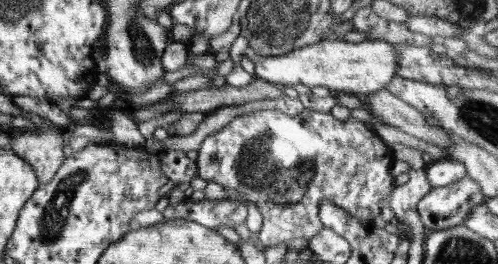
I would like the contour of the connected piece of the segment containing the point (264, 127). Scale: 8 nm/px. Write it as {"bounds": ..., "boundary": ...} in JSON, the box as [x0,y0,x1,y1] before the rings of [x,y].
{"bounds":[196,109,395,247],"boundary":[[[309,109],[303,110],[297,117],[290,117],[282,111],[254,111],[243,116],[235,117],[229,125],[225,125],[221,131],[217,131],[208,135],[201,143],[201,148],[198,149],[198,157],[196,159],[196,166],[198,167],[198,176],[205,179],[210,186],[214,184],[217,188],[223,185],[226,189],[236,189],[247,198],[248,201],[255,203],[263,216],[263,224],[260,230],[260,239],[265,246],[273,247],[278,243],[285,242],[288,239],[295,237],[304,237],[308,241],[315,237],[323,228],[323,222],[319,219],[319,204],[323,198],[331,200],[333,205],[341,207],[349,213],[351,217],[363,220],[364,222],[377,217],[381,211],[381,201],[386,199],[392,191],[394,185],[394,177],[391,176],[391,166],[395,159],[393,158],[390,147],[379,137],[375,131],[367,125],[349,117],[346,121],[338,121],[330,113],[323,113],[319,111],[311,111]]]}

